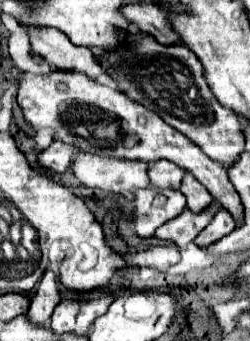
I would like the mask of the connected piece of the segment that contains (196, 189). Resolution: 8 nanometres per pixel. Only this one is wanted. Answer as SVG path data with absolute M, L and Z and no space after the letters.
M190 172L184 174L180 192L186 196L186 200L188 200L188 208L194 210L194 212L198 212L200 208L206 208L206 204L210 204L210 200L212 200L210 192L208 192L208 190L206 190L206 188L204 188L204 186L202 186Z

